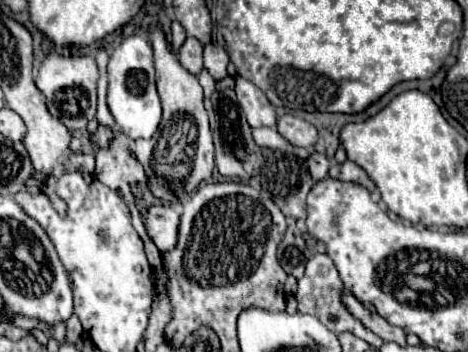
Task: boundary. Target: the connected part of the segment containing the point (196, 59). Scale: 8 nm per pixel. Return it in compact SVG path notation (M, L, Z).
M187 38L181 52L179 52L179 60L189 72L199 74L203 68L203 46L201 46L201 42L197 42L197 38Z

